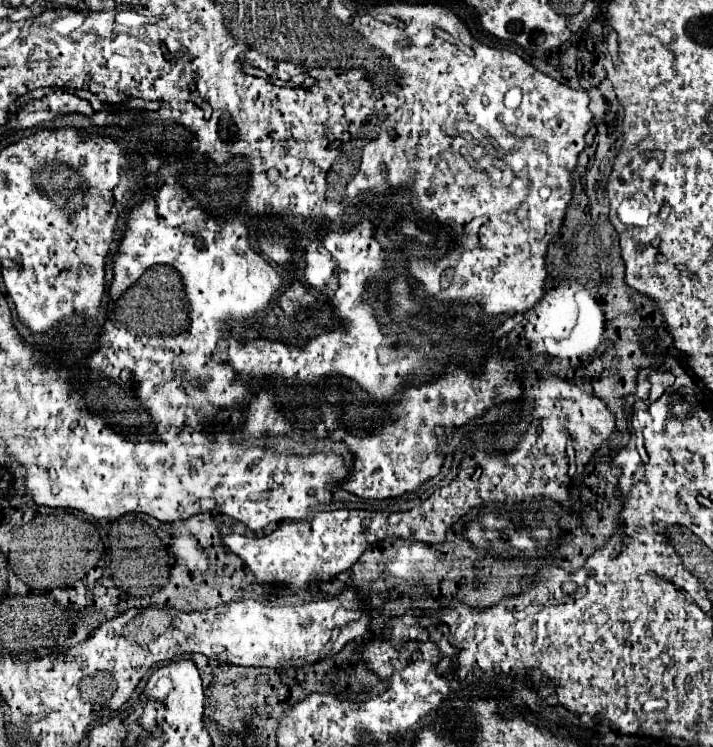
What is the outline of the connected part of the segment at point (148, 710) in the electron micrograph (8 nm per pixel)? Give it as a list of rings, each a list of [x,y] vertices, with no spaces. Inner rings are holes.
[[[148,702],[148,706],[144,708],[144,714],[142,718],[138,720],[138,724],[142,726],[142,730],[154,730],[156,728],[156,708],[158,708],[158,702]]]

